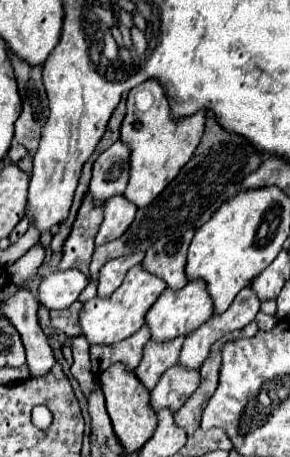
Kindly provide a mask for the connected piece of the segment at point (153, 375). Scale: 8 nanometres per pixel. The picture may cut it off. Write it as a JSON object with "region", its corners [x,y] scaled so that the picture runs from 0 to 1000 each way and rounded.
{"region":[[[603,740],[583,748],[555,748],[555,753],[541,753],[541,748],[500,753],[493,788],[466,805],[466,823],[493,836],[493,845],[528,853],[534,840],[548,836],[555,818],[610,796],[624,753],[631,753],[631,740]]]}

